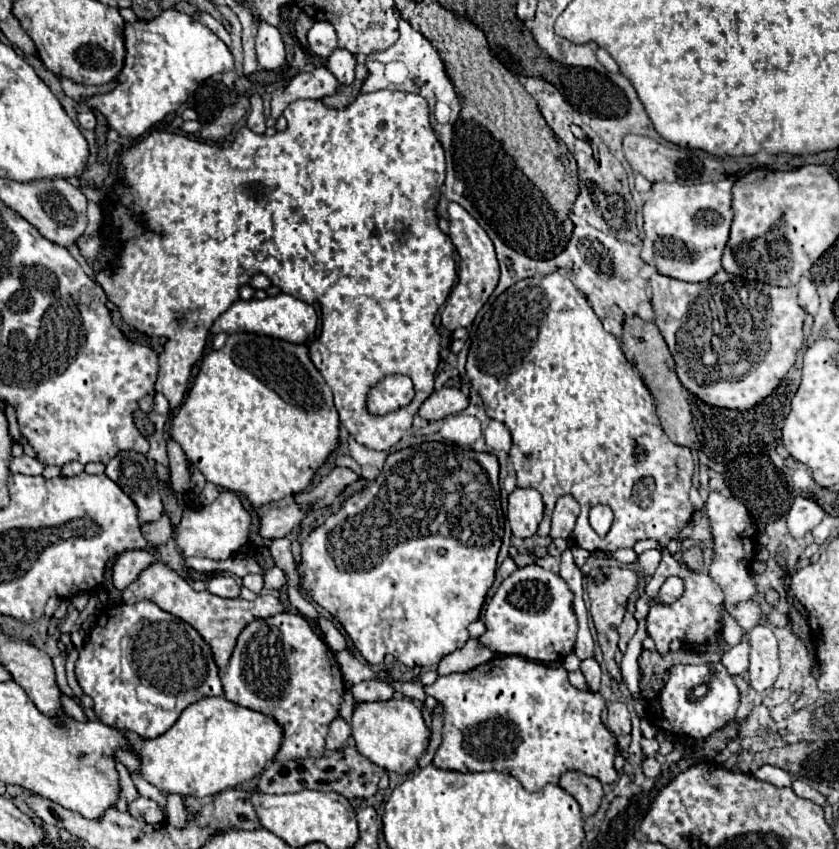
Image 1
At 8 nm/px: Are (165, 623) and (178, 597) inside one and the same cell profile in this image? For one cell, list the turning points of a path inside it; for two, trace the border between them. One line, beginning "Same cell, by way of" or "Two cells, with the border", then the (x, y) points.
Two cells, with the border (123, 602), (135, 604), (142, 600), (151, 600), (162, 610), (190, 624), (202, 636), (204, 642), (210, 646), (221, 677)

